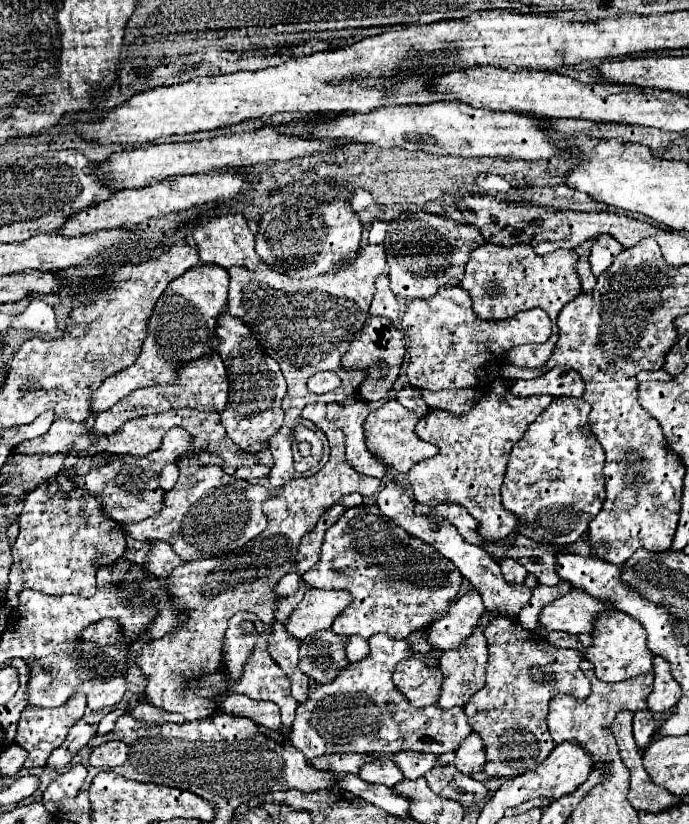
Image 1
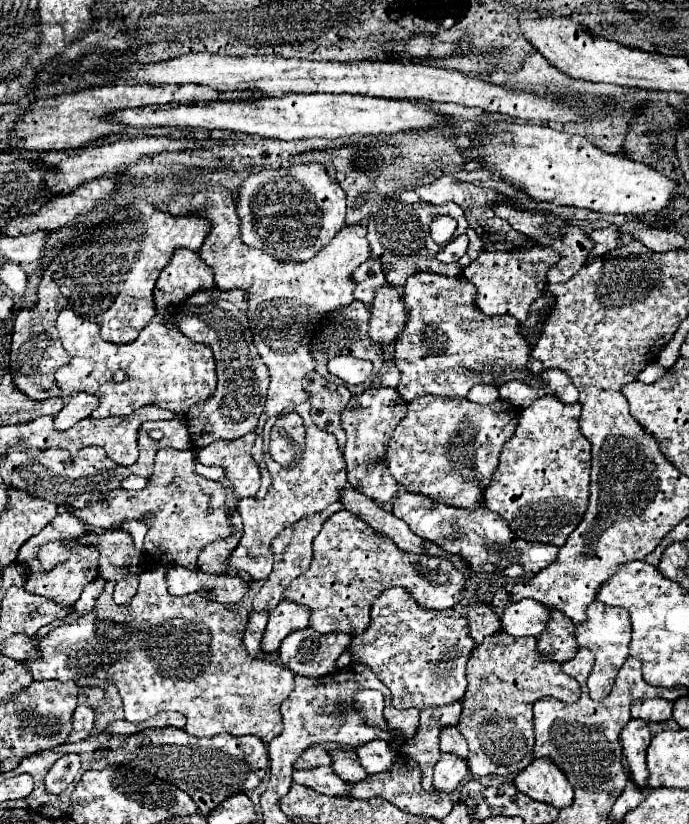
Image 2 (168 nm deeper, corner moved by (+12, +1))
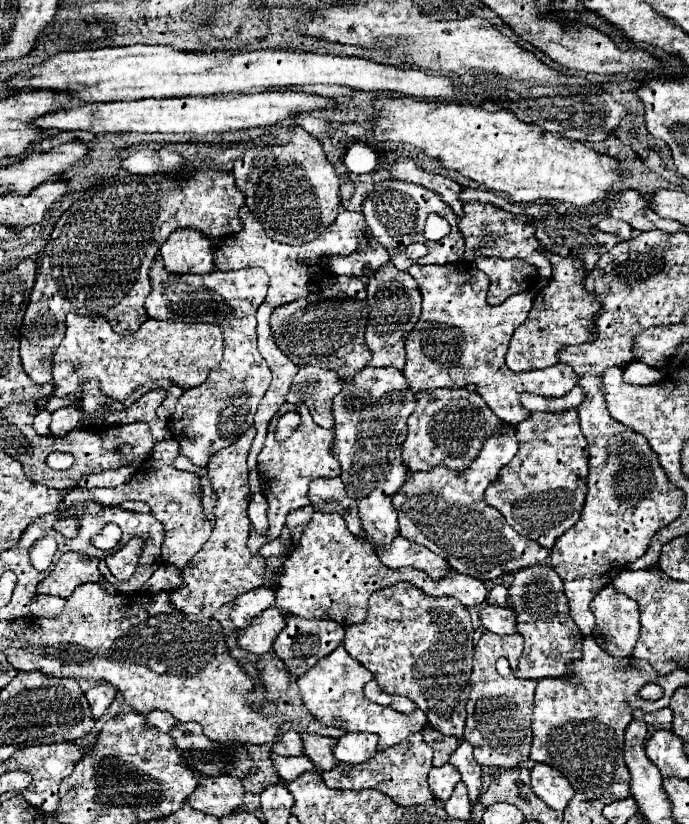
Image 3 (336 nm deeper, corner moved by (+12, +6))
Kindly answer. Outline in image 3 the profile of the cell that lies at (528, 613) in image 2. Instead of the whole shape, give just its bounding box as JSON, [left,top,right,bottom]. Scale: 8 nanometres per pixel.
[478,606,516,634]

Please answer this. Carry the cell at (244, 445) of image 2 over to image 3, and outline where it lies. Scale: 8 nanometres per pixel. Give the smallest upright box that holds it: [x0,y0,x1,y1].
[170,426,266,618]

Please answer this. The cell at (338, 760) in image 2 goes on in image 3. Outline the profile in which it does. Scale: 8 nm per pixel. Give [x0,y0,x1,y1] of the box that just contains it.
[302,734,336,772]

